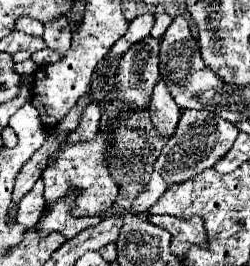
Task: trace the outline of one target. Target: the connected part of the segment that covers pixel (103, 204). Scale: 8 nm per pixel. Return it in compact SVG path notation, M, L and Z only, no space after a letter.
M98 134L92 142L78 142L78 144L72 144L72 146L66 146L58 152L56 160L52 166L46 168L46 172L42 174L42 180L44 180L44 198L48 204L56 202L58 198L66 196L68 188L70 186L76 186L80 192L80 196L76 198L76 208L72 208L72 214L74 216L92 216L92 214L100 214L100 212L106 212L114 200L116 200L116 194L118 194L118 186L114 184L114 180L110 178L108 170L106 170L106 162L104 162L104 138Z

